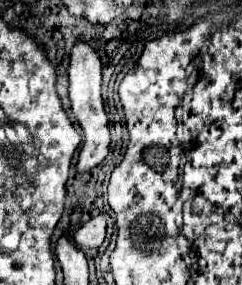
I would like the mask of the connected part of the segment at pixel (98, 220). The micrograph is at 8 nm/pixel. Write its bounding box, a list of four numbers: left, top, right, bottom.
[72,215,106,249]

